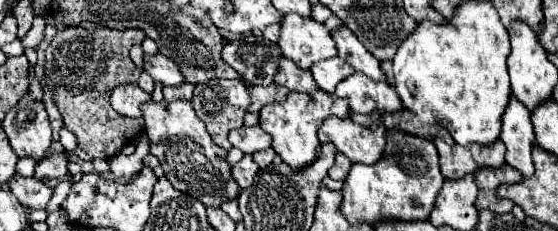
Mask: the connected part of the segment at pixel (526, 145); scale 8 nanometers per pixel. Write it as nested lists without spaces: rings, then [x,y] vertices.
[[[511,97],[503,115],[501,141],[507,147],[505,163],[521,171],[523,177],[533,175],[535,169],[533,169],[531,153],[535,147],[535,133],[531,125],[531,113],[515,97]]]

